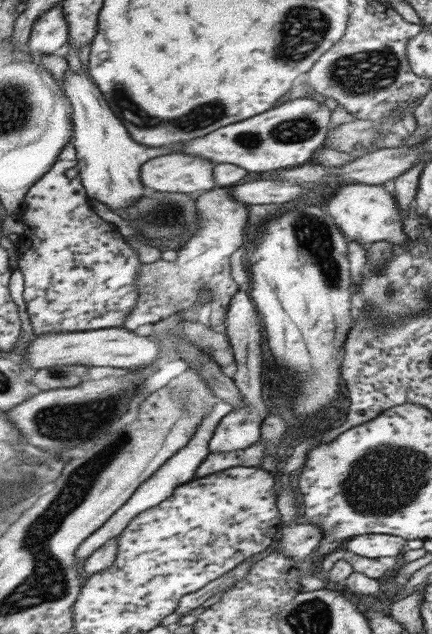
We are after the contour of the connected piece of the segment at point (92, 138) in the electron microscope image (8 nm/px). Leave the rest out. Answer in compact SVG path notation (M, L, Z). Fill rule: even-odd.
M67 68L60 85L71 109L70 143L75 150L77 161L75 166L78 168L78 179L85 189L85 194L116 213L120 209L126 209L147 191L139 180L140 166L146 159L166 155L170 149L168 147L150 149L134 143L125 125L114 117L102 94L98 92L98 87L94 86L84 68L78 74Z

